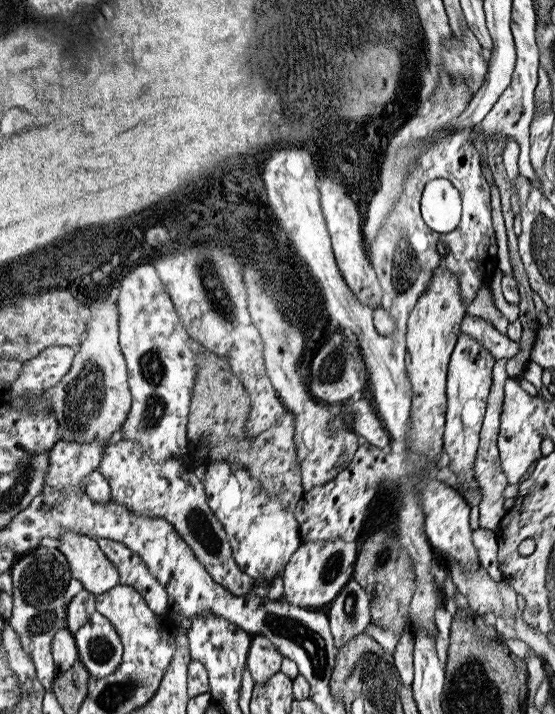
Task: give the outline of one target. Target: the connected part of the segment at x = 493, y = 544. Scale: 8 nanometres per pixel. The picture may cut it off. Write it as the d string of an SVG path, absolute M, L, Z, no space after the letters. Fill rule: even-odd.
M477 528L473 530L473 546L477 550L477 558L479 564L487 570L487 574L491 576L493 582L501 582L503 574L499 570L499 562L497 562L497 530L489 530L489 528Z

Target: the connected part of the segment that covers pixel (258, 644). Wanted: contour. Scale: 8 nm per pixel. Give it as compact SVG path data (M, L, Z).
M253 636L253 648L249 648L247 672L257 684L269 682L269 678L279 672L283 656L277 652L277 646L269 642L265 636Z

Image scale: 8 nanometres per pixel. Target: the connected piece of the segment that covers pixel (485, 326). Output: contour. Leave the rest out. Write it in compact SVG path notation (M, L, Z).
M465 316L461 324L461 334L469 334L479 344L483 344L489 352L493 352L493 358L503 360L503 358L513 358L519 352L519 342L513 342L507 334L499 334L493 324L477 318L477 316Z

